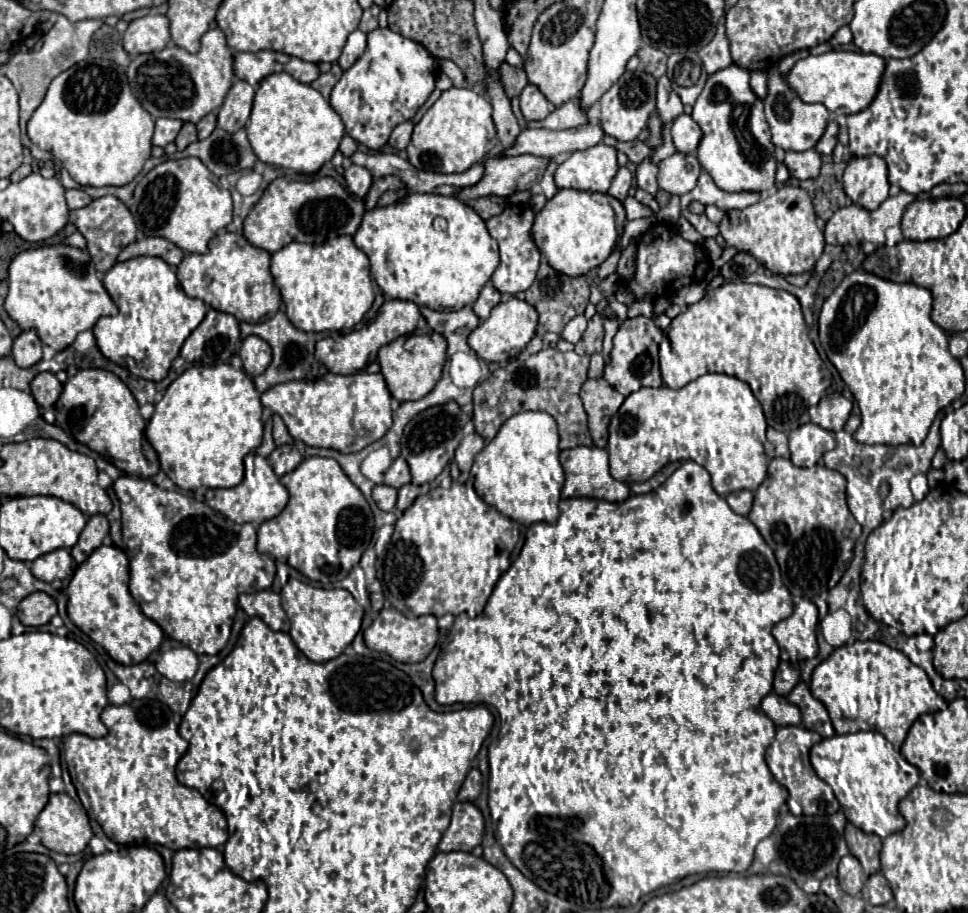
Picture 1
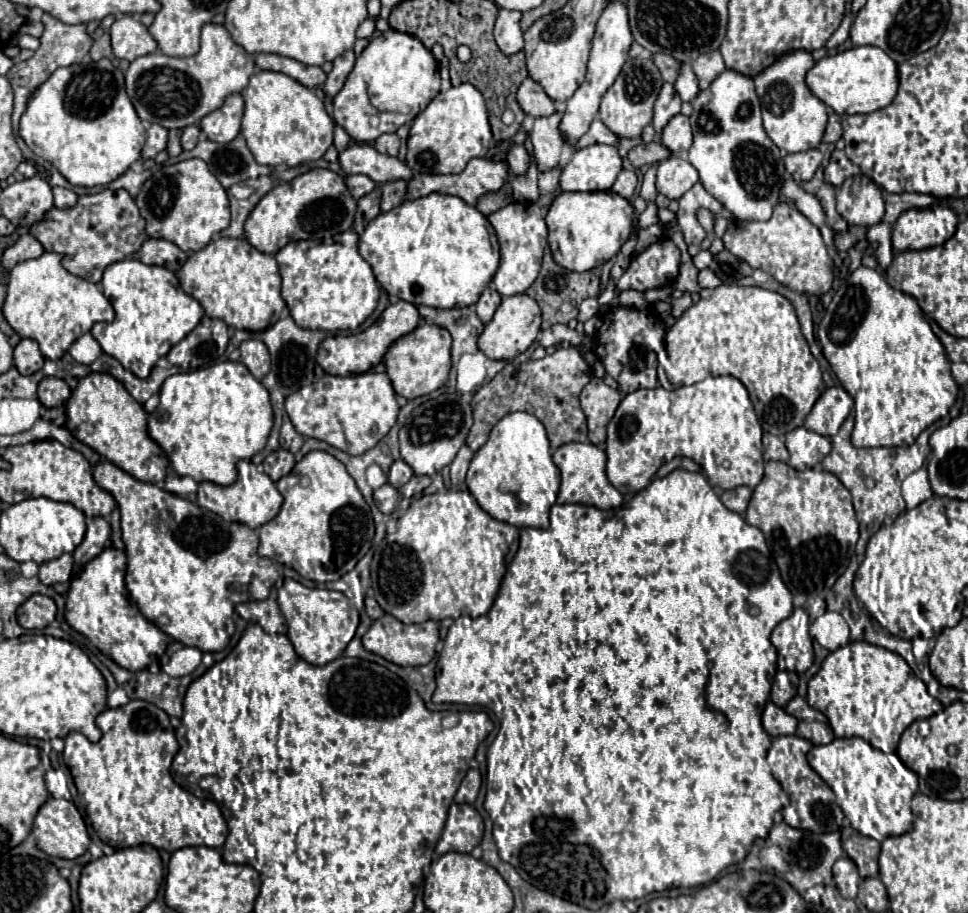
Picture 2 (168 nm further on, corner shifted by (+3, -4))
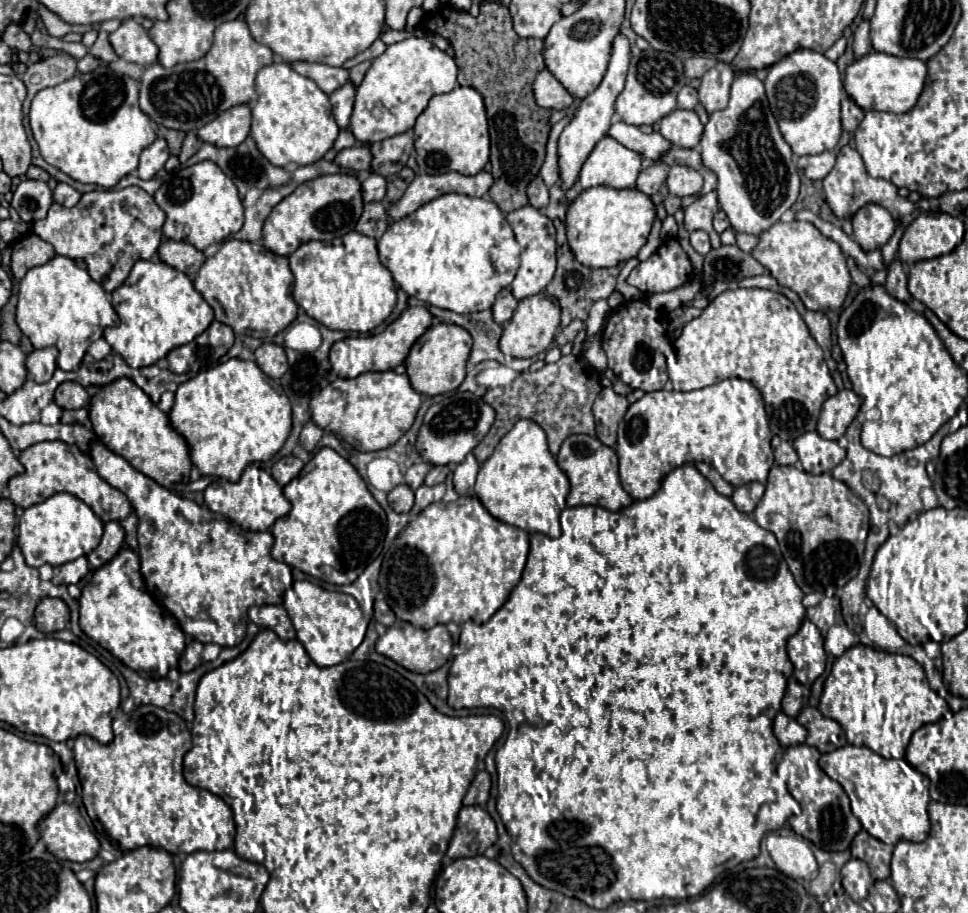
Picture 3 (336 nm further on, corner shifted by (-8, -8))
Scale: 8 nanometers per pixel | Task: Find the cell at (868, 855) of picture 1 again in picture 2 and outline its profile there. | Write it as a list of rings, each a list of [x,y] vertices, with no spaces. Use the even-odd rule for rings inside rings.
[[[845,826],[841,830],[841,844],[843,844],[845,854],[857,864],[861,878],[877,876],[877,872],[879,872],[877,858],[879,858],[879,850],[881,850],[881,844],[877,840],[861,836],[851,826]]]

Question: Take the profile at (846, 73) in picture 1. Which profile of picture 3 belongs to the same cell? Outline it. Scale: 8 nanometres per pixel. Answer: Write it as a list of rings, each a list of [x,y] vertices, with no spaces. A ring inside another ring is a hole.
[[[868,52],[866,56],[846,66],[844,90],[852,98],[852,102],[856,102],[862,110],[880,110],[880,112],[900,114],[900,112],[908,112],[916,104],[924,88],[924,80],[926,80],[926,64],[922,60]]]

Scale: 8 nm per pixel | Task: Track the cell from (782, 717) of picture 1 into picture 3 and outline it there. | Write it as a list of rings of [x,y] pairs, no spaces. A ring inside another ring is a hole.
[[[778,712],[774,718],[774,734],[784,748],[802,744],[806,740],[804,726],[800,726],[800,722],[796,722],[796,718],[788,718],[784,712]]]

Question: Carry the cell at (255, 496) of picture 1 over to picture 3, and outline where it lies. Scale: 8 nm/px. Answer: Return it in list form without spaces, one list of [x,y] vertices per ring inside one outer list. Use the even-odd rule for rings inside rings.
[[[248,466],[242,472],[240,482],[228,482],[228,480],[214,480],[206,490],[204,490],[204,500],[206,506],[212,512],[218,512],[226,518],[230,518],[232,522],[240,524],[244,530],[270,530],[274,526],[274,522],[282,516],[286,516],[290,512],[290,502],[286,500],[282,486],[268,474],[264,474],[262,468],[258,466]]]

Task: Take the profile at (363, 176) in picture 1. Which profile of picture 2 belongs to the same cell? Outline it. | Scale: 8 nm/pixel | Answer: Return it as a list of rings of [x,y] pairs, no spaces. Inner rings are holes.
[[[347,176],[345,182],[347,182],[347,188],[349,188],[349,192],[353,194],[355,200],[369,194],[377,186],[369,176]]]

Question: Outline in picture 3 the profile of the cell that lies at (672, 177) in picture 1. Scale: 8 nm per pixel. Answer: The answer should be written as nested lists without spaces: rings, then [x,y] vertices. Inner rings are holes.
[[[672,166],[666,180],[668,192],[674,196],[692,196],[702,188],[702,174],[690,166]]]

